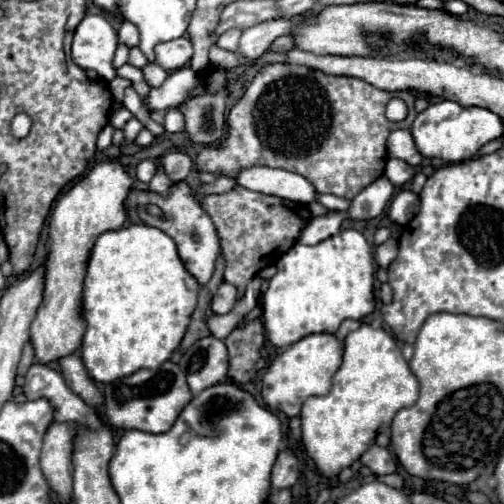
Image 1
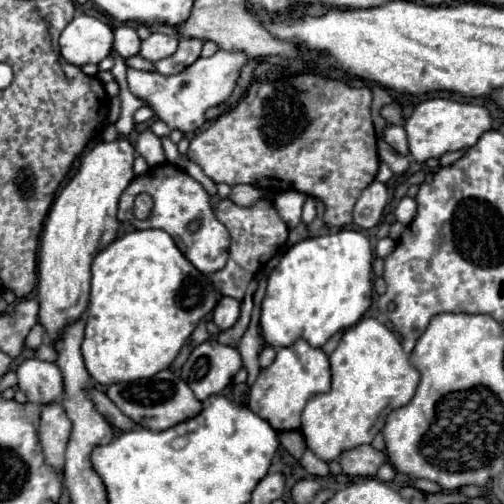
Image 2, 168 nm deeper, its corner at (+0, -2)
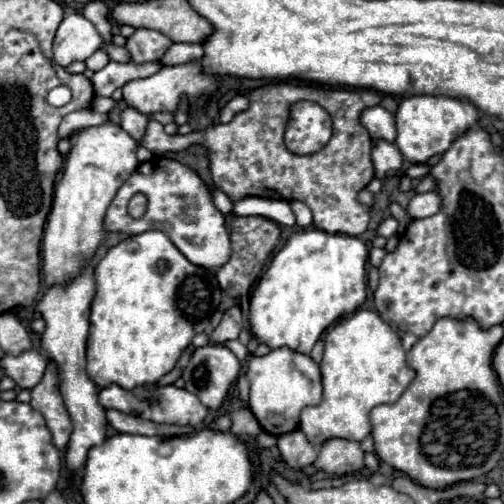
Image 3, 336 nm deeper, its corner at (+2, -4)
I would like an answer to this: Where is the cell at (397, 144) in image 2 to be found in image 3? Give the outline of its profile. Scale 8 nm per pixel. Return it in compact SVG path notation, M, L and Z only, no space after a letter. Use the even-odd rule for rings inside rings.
M382 106L364 110L360 120L374 140L382 138L382 140L388 140L390 144L396 140L396 124L392 124L392 114Z

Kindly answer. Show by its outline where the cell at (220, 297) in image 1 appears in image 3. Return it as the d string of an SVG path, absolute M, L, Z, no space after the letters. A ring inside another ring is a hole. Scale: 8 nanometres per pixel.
M232 306L224 312L220 324L216 326L216 330L210 334L210 338L214 342L228 342L228 340L234 340L238 338L240 330L244 326L244 320L242 320L242 314L240 314L240 308L238 306Z

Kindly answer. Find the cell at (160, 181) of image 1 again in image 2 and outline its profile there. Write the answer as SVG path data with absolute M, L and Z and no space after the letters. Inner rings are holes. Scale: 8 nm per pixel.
M146 128L144 132L138 134L136 150L138 150L138 154L142 158L146 158L146 162L150 166L160 166L160 164L166 162L164 150L162 150L162 142L160 142L160 138L150 128Z

